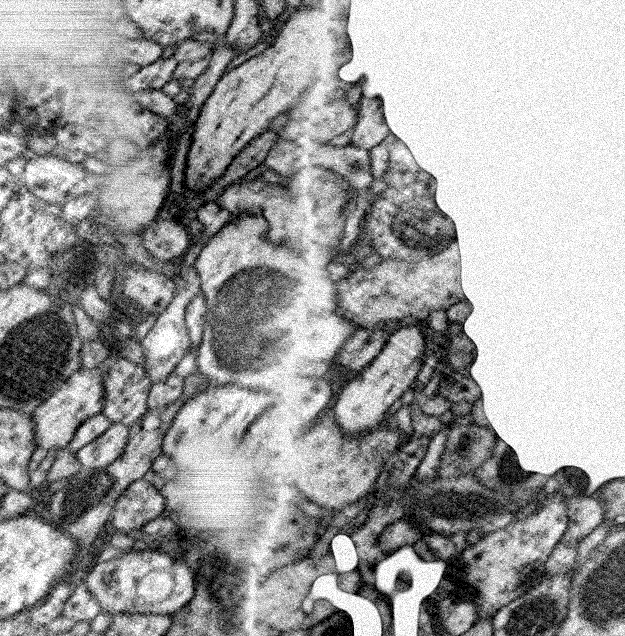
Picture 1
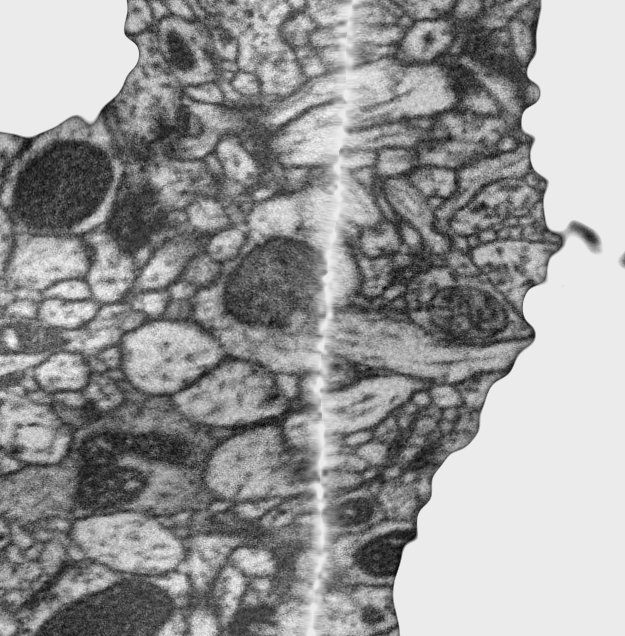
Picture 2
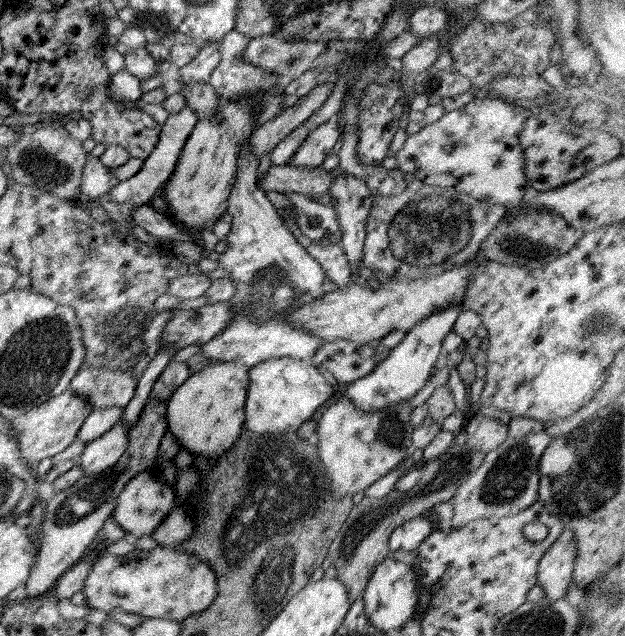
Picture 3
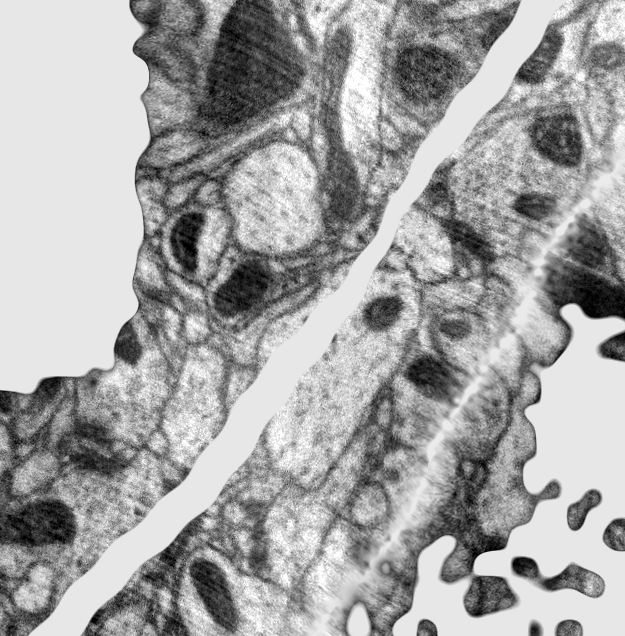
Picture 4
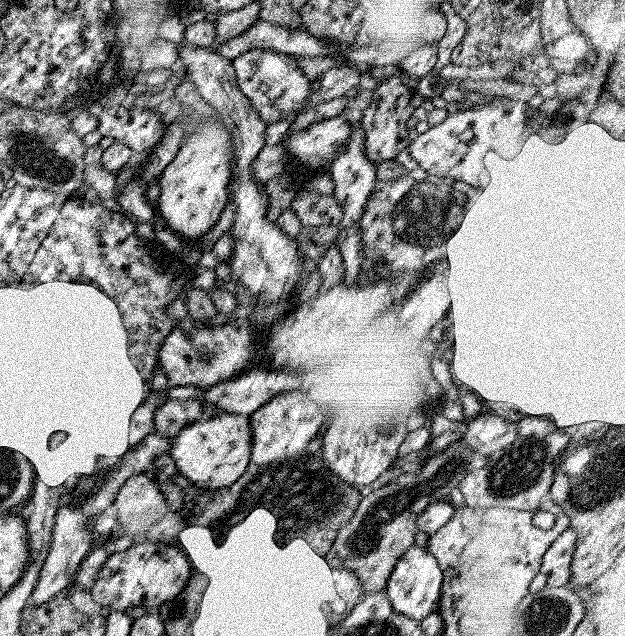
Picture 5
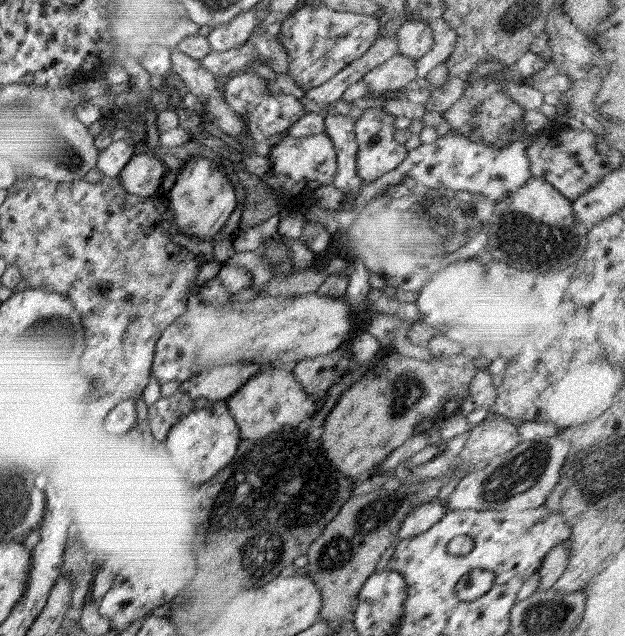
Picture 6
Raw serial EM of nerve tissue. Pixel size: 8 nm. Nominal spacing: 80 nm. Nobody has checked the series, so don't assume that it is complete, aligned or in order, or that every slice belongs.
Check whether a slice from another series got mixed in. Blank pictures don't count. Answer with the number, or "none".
4

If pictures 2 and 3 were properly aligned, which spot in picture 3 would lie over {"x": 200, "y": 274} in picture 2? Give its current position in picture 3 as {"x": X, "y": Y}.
{"x": 202, "y": 326}

